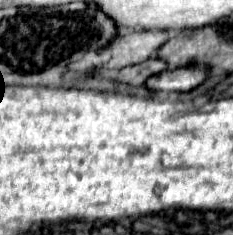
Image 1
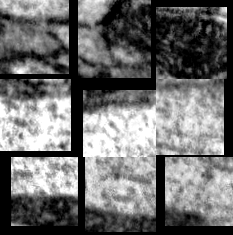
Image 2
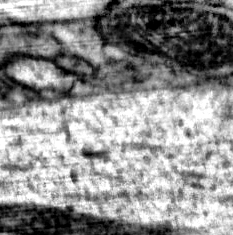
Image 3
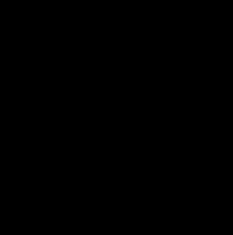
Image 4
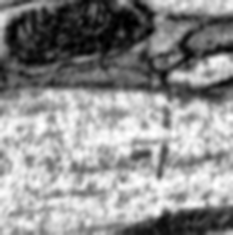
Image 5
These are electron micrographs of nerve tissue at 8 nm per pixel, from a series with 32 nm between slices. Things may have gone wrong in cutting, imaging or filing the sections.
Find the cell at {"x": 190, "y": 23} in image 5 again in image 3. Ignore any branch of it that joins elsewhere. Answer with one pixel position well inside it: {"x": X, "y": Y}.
{"x": 82, "y": 39}

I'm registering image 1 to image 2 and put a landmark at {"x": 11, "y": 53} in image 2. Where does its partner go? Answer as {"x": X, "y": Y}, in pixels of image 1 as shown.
{"x": 212, "y": 58}

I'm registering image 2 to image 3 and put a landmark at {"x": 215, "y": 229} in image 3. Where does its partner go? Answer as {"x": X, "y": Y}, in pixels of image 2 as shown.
{"x": 224, "y": 219}

